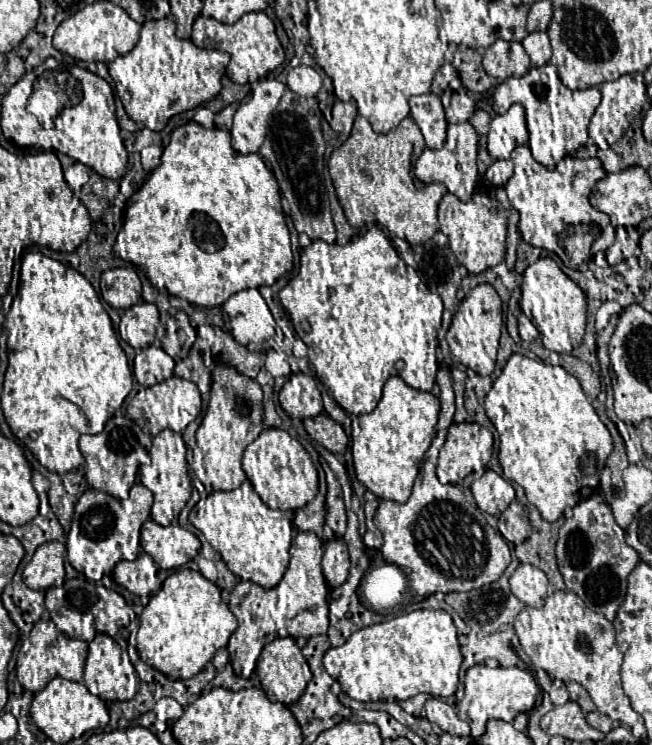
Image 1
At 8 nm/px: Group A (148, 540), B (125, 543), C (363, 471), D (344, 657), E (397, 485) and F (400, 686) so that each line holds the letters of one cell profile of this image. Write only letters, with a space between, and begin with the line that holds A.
A
B
C E
D F

